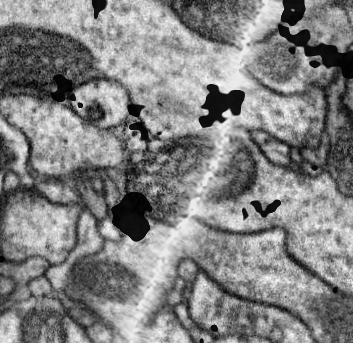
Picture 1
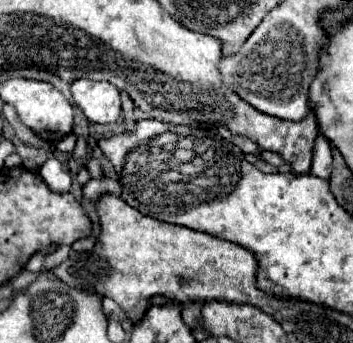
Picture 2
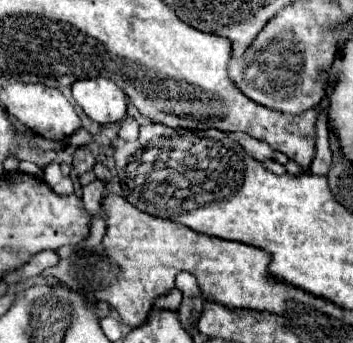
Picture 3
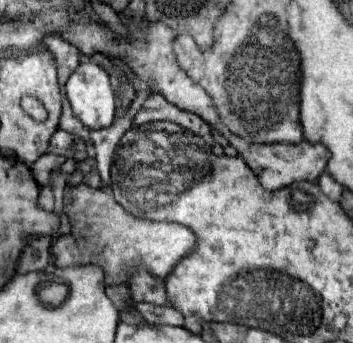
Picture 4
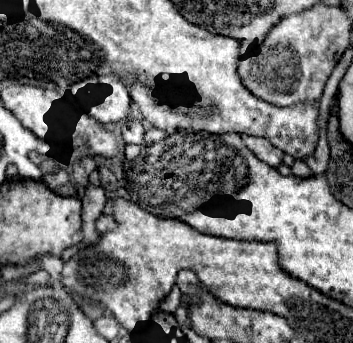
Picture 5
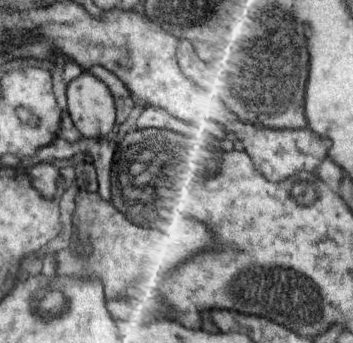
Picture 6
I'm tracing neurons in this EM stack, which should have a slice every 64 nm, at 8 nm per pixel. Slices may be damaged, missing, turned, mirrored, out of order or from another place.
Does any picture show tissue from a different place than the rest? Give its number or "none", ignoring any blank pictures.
none

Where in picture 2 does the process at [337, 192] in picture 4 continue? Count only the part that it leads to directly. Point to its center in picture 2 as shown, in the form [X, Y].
[322, 166]

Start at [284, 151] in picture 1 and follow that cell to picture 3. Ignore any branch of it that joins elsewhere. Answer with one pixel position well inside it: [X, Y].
[261, 151]

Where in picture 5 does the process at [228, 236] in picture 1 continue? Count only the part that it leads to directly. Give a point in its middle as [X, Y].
[132, 270]

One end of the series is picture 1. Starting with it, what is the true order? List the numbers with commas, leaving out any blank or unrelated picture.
1, 5, 3, 2, 6, 4

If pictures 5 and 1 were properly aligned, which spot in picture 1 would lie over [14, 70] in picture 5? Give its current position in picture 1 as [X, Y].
[11, 76]

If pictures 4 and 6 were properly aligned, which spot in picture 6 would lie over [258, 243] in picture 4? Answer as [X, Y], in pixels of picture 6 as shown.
[260, 236]

